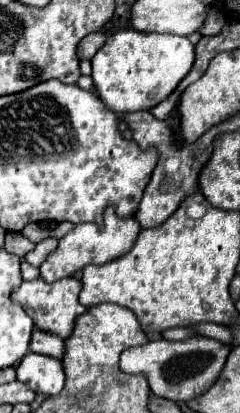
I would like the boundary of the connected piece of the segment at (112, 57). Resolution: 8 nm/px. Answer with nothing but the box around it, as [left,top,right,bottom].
[92,29,194,111]

